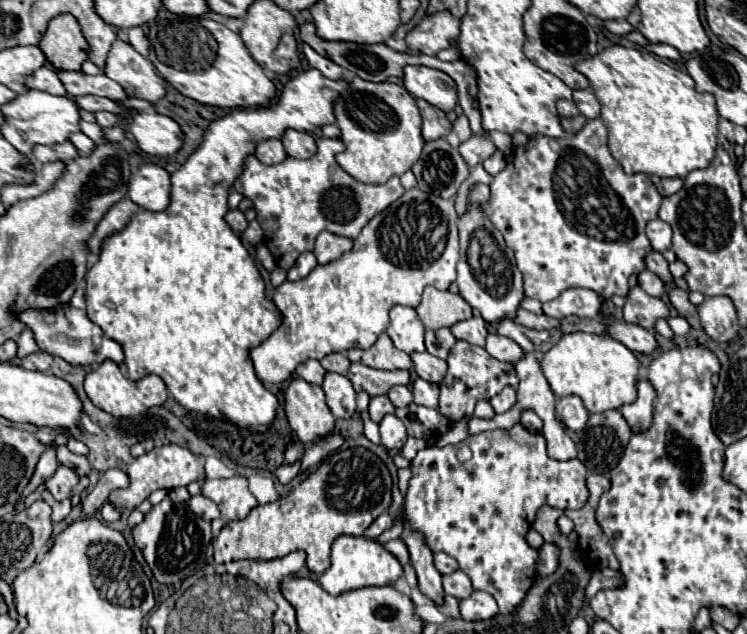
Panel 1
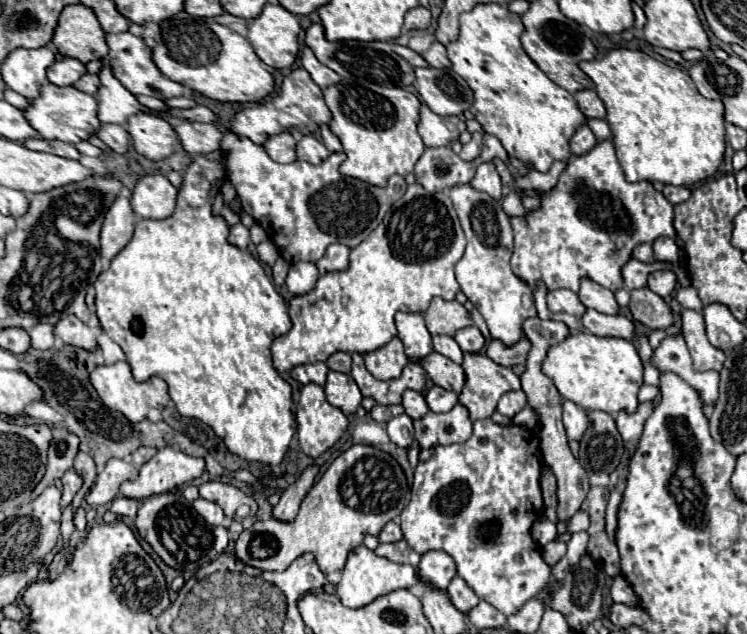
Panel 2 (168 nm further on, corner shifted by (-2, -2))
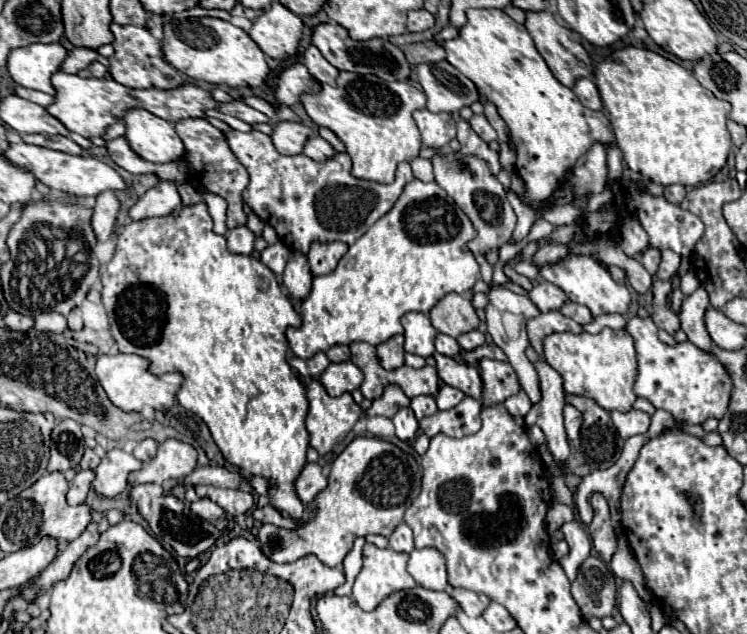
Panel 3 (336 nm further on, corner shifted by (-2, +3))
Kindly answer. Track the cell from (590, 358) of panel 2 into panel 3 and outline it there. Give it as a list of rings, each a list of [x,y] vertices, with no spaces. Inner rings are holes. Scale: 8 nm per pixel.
[[[605,327],[601,333],[551,333],[543,341],[545,361],[563,377],[563,389],[571,395],[591,397],[605,411],[629,411],[635,403],[633,375],[637,373],[637,355],[633,337],[625,329]]]

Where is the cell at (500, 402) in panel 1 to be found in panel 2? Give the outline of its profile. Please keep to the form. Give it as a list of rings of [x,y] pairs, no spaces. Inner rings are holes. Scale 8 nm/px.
[[[515,390],[515,392],[507,392],[501,396],[499,404],[497,404],[497,412],[501,412],[503,416],[513,418],[523,406],[527,404],[527,396],[523,390]]]

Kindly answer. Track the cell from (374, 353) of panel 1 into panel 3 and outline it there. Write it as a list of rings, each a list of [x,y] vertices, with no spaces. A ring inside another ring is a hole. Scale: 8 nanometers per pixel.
[[[393,335],[389,341],[377,345],[377,357],[385,369],[397,369],[403,361],[403,335]]]

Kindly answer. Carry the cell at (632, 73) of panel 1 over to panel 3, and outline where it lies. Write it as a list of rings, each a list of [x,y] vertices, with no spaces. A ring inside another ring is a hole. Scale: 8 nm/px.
[[[625,47],[597,65],[595,85],[609,111],[617,147],[631,171],[663,187],[673,183],[695,187],[713,179],[727,163],[731,135],[725,121],[731,105],[717,99],[675,61],[647,49]]]

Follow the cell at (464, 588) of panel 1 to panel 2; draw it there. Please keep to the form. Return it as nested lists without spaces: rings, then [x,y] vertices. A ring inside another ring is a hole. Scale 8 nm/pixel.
[[[455,576],[455,578],[451,580],[451,584],[447,586],[447,594],[449,594],[453,606],[455,606],[457,610],[461,610],[461,612],[469,612],[469,608],[477,606],[477,602],[479,602],[477,594],[475,594],[475,592],[465,584],[465,580],[461,580],[459,576]]]

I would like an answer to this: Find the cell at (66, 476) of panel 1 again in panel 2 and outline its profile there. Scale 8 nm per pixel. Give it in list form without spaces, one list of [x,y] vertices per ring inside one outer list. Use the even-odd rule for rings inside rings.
[[[67,470],[67,472],[63,474],[61,482],[63,482],[63,498],[61,498],[61,506],[65,508],[65,506],[71,504],[73,496],[75,496],[75,492],[81,488],[83,480],[81,480],[81,476],[77,476],[75,470]]]

